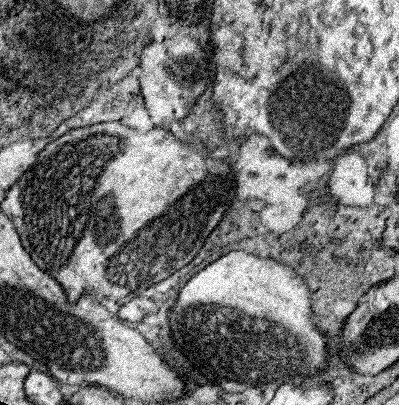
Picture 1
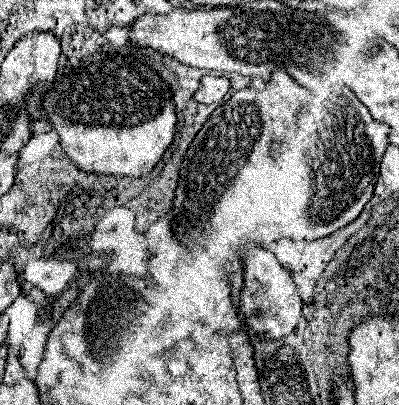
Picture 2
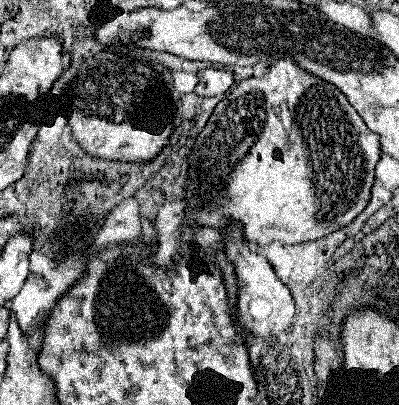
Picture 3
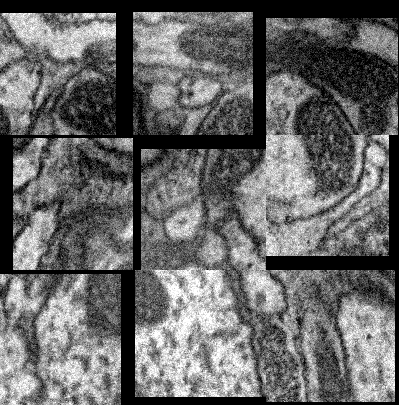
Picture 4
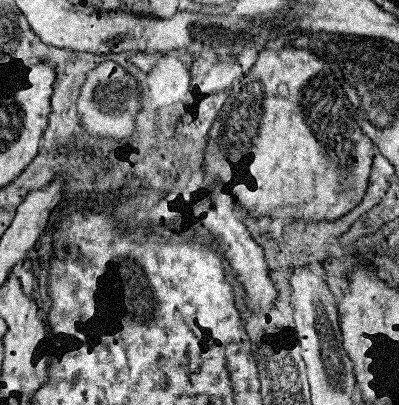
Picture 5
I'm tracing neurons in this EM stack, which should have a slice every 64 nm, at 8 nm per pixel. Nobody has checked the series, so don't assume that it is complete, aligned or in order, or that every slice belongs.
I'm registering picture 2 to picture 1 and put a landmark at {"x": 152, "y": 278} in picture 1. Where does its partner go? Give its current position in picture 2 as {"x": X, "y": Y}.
{"x": 213, "y": 123}

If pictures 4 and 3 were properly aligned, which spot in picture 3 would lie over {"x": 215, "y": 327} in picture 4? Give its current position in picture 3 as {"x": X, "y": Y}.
{"x": 213, "y": 336}

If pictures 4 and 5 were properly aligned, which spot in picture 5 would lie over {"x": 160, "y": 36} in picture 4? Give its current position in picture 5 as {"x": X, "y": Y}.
{"x": 173, "y": 25}

